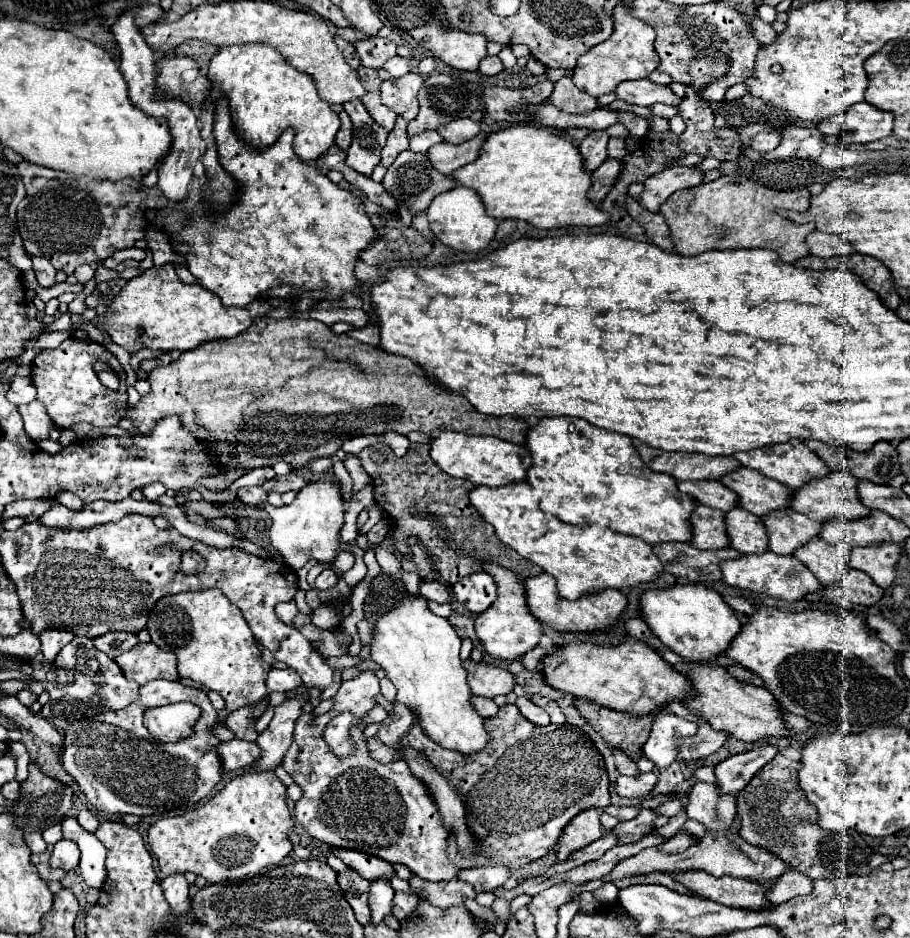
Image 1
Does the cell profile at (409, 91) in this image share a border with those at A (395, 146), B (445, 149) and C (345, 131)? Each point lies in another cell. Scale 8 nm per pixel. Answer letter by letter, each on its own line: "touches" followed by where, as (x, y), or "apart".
A: touches (403, 118)
B: apart
C: apart

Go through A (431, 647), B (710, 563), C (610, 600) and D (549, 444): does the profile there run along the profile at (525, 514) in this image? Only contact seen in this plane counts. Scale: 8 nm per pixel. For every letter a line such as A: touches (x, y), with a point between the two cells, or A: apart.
A: apart
B: touches (658, 557)
C: touches (582, 596)
D: touches (591, 525)

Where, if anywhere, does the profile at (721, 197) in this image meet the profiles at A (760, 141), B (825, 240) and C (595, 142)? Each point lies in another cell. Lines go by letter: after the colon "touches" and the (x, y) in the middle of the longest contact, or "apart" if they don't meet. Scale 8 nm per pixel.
A: apart
B: touches (806, 245)
C: apart

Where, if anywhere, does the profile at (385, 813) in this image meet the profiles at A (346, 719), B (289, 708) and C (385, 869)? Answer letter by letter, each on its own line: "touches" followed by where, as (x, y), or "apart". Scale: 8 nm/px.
A: touches (348, 735)
B: touches (292, 738)
C: touches (361, 852)

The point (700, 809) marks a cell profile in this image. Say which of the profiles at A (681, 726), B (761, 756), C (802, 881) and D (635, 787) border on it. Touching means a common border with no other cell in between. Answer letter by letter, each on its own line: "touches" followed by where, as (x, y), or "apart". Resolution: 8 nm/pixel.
A: apart
B: touches (723, 793)
C: touches (781, 874)
D: apart

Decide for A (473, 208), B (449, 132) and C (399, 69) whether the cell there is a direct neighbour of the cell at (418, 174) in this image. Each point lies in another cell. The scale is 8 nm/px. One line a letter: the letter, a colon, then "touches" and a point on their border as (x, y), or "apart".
A: touches (440, 194)
B: apart
C: apart

